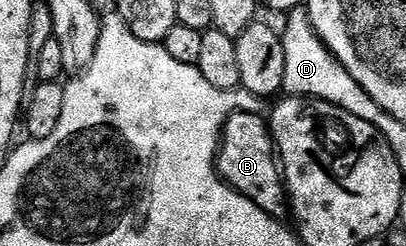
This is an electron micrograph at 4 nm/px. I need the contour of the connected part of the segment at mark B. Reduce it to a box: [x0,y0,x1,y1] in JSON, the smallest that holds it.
[216,111,288,217]

